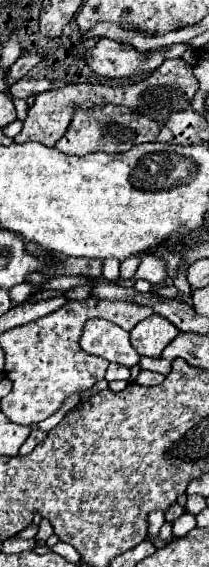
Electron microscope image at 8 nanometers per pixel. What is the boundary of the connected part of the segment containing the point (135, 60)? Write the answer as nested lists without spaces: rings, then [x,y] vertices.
[[[99,38],[97,44],[83,54],[83,58],[95,74],[105,78],[123,78],[135,72],[151,72],[167,58],[181,58],[187,48],[187,44],[173,44],[167,54],[151,54],[143,58],[143,54],[131,46],[123,46],[109,38]]]

